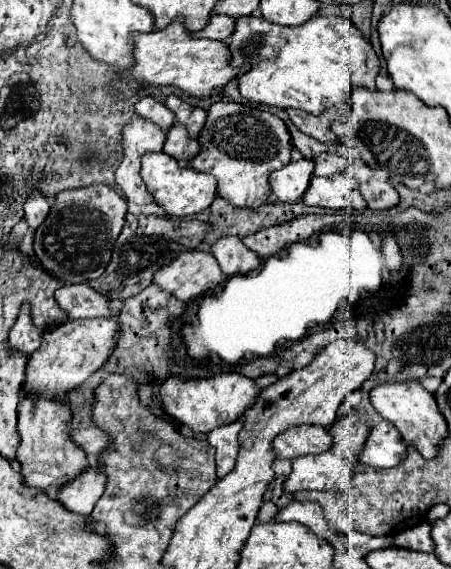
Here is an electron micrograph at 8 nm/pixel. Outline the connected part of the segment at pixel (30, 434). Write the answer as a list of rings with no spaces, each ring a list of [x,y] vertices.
[[[21,393],[21,403],[19,403],[19,435],[21,435],[21,445],[17,449],[17,461],[21,465],[21,475],[23,475],[23,485],[29,489],[39,489],[43,493],[49,493],[51,489],[59,491],[79,475],[83,475],[89,469],[87,455],[83,449],[79,449],[67,435],[67,421],[71,419],[71,411],[67,409],[65,403],[61,401],[49,401],[49,399],[39,399],[35,401],[33,397],[27,397]]]

